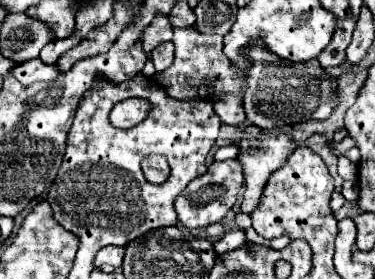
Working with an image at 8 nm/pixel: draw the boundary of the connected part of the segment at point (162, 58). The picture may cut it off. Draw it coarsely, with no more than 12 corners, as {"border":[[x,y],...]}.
{"border":[[164,42],[152,50],[158,72],[174,60],[174,44]]}

